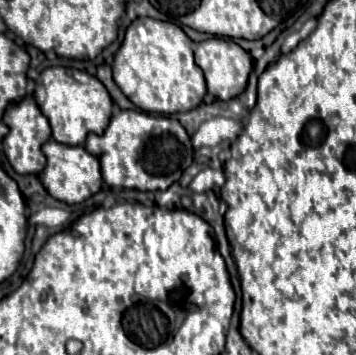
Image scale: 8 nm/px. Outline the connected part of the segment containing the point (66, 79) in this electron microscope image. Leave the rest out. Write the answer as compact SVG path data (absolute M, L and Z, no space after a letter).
M48 67L40 73L34 89L34 99L40 111L48 117L52 127L52 137L58 143L84 145L88 133L100 135L112 115L112 99L102 85L102 81L86 71L72 67Z

